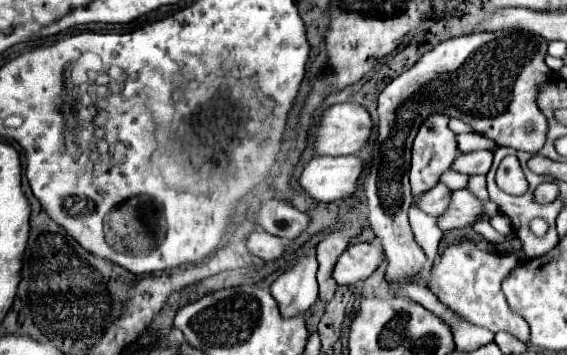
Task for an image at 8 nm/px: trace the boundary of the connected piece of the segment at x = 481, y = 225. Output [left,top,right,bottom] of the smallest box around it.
[473,219,507,243]

